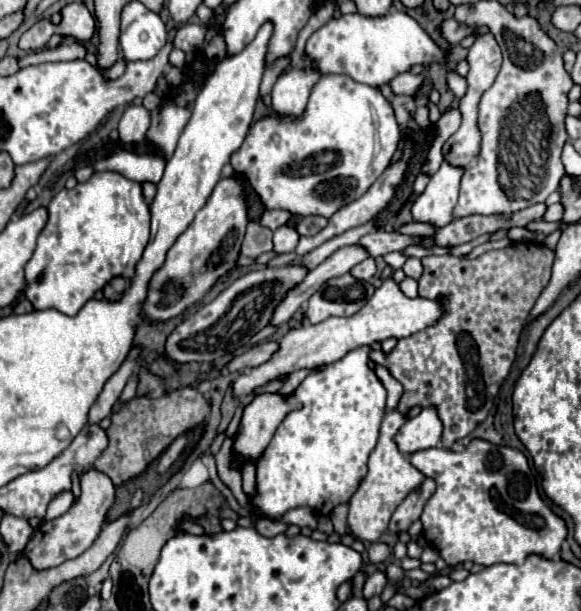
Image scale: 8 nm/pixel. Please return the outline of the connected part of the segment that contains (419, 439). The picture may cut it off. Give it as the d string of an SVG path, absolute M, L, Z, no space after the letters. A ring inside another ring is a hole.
M422 408L418 416L408 418L396 434L396 444L402 454L434 448L442 438L442 420L436 416L436 408Z

